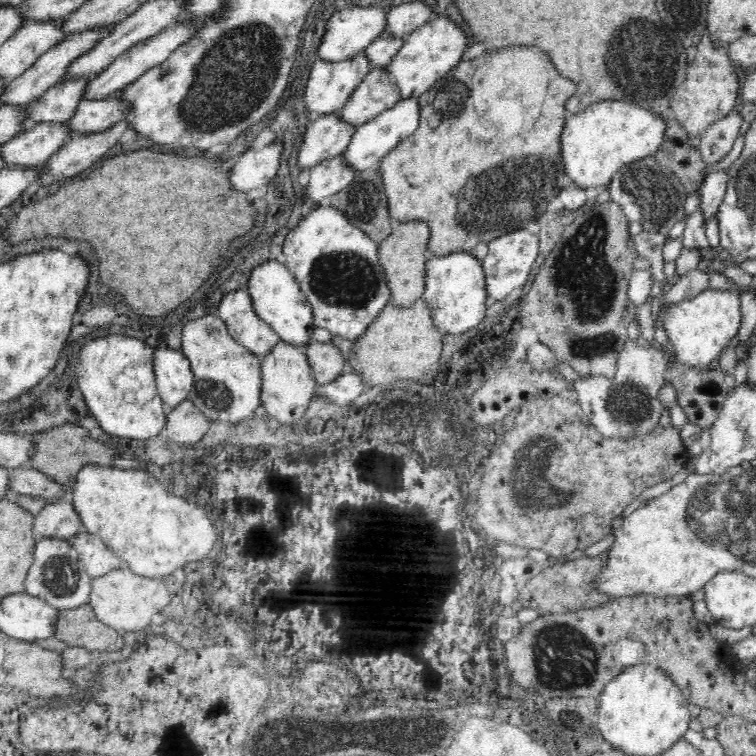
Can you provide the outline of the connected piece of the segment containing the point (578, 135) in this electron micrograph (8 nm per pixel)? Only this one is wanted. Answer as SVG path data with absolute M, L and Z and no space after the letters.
M603 99L586 110L571 112L562 131L562 160L571 181L586 190L608 185L612 177L632 161L656 158L669 126L664 115L634 103Z

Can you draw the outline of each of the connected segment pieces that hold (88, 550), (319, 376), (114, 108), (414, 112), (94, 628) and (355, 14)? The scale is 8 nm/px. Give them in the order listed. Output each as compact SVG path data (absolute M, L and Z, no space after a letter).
M81 532L68 541L78 551L82 566L90 574L91 580L125 566L124 562L116 557L115 552L98 535Z
M331 341L310 342L305 348L311 370L320 385L334 381L347 371L342 351Z
M116 90L100 100L82 99L74 116L69 120L73 134L100 132L131 117L133 106L129 104L129 100L123 99L121 92L122 90Z
M419 97L401 98L393 107L384 110L364 122L364 124L356 127L356 132L353 132L352 140L342 153L343 159L353 166L357 172L368 170L380 158L385 157L398 143L414 134L417 131L421 121L421 106L419 105Z
M89 602L74 609L59 610L54 637L69 642L70 646L86 646L96 652L114 652L124 646L122 636L97 619Z
M357 5L355 8L344 8L344 10L336 12L328 20L325 34L318 48L318 58L342 61L364 51L375 38L386 32L387 14L386 8L376 8L376 6L363 8Z

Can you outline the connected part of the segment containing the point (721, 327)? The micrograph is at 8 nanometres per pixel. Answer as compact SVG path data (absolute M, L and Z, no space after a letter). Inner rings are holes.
M706 288L691 299L669 304L665 312L660 312L658 325L663 325L675 355L686 364L703 371L707 365L720 356L723 348L738 334L741 327L742 311L739 289L731 288L721 292Z

